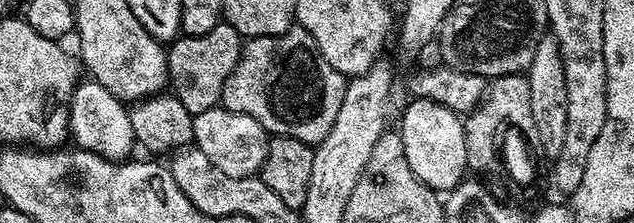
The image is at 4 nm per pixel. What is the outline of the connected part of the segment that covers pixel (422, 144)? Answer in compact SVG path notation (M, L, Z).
M419 98L413 99L403 109L402 115L404 117L400 120L398 131L406 150L406 162L410 162L410 170L414 170L417 178L437 194L451 192L468 172L464 120L438 102Z

